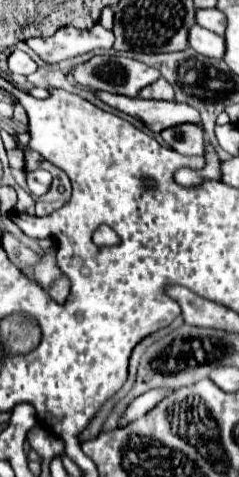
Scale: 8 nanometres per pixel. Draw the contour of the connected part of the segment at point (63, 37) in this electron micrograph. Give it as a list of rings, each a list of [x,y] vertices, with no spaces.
[[[101,24],[89,30],[67,26],[67,28],[59,28],[49,38],[29,38],[27,46],[35,54],[39,54],[43,62],[57,64],[61,60],[69,60],[93,50],[113,48],[113,32],[103,28]]]

